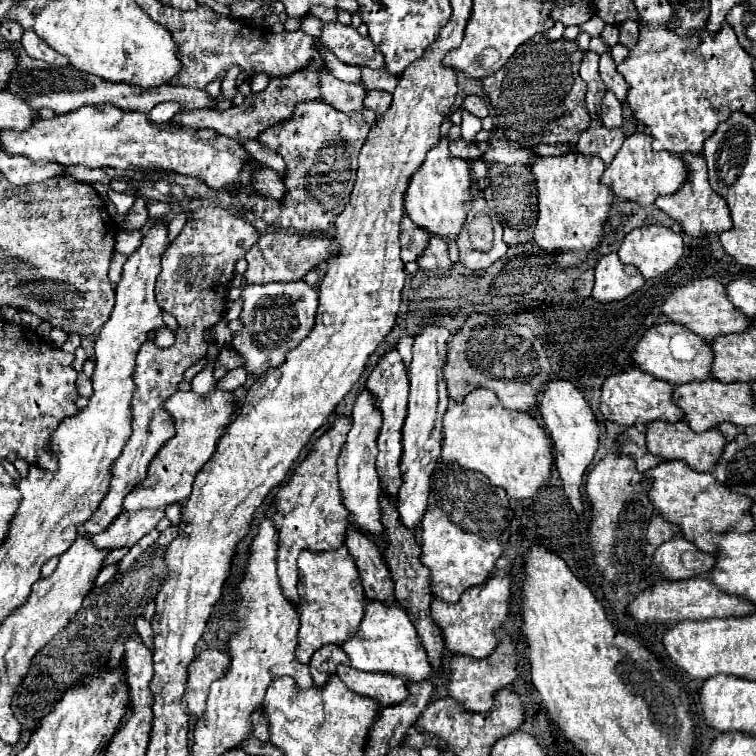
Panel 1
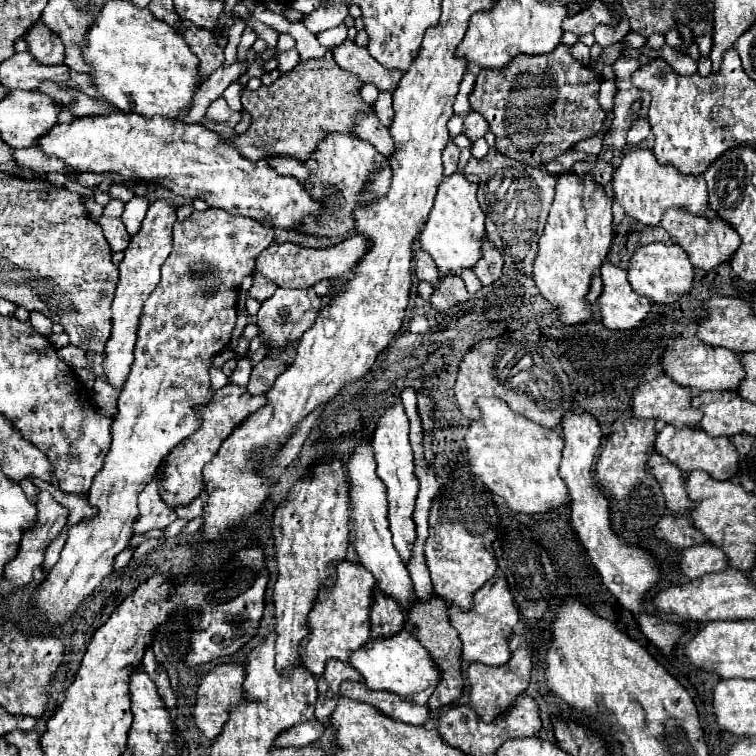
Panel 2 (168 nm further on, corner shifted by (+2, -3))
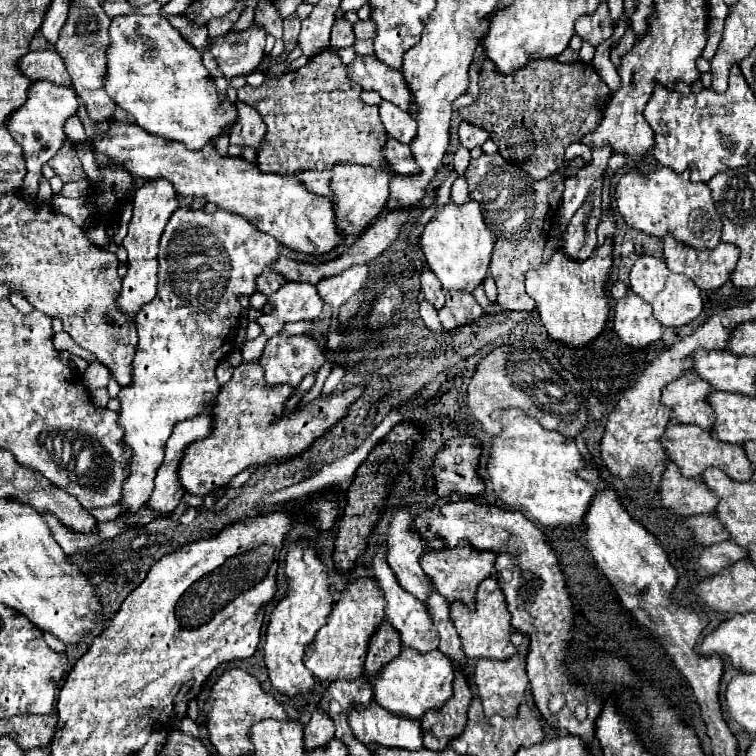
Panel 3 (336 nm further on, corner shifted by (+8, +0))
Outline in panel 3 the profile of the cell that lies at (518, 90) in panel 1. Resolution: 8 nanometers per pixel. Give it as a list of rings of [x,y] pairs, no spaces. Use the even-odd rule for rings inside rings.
[[[556,58],[530,60],[512,74],[496,72],[491,60],[480,68],[480,92],[476,100],[460,110],[460,116],[490,132],[504,160],[526,170],[534,180],[542,180],[564,164],[568,144],[580,140],[600,124],[600,112],[608,100],[610,88],[586,62],[558,62]]]

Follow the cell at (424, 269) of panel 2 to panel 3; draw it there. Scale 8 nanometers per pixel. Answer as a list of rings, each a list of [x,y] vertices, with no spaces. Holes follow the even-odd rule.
[[[428,266],[420,270],[420,292],[428,302],[434,304],[436,310],[444,304],[444,290],[440,288],[440,282],[436,280],[436,276],[430,272]]]

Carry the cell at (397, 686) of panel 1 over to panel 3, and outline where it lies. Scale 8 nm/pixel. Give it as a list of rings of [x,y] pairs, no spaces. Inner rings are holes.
[[[374,700],[368,706],[356,704],[346,710],[348,724],[360,742],[366,746],[390,746],[390,748],[422,748],[422,728],[420,720],[396,716]]]

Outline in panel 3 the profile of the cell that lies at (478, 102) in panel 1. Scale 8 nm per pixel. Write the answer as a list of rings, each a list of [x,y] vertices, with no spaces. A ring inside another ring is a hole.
[[[460,122],[458,136],[460,136],[460,144],[468,150],[472,150],[476,146],[482,146],[488,140],[488,132],[484,128],[472,126],[470,122]]]

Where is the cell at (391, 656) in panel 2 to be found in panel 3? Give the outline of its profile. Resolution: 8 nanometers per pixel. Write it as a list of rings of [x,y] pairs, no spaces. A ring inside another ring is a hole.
[[[402,646],[400,654],[384,664],[376,674],[370,676],[374,700],[390,710],[392,714],[406,716],[406,718],[422,718],[426,710],[430,708],[440,708],[448,696],[452,696],[452,680],[454,680],[454,670],[452,662],[446,654],[440,650],[432,652],[420,652],[418,648],[406,648]]]

